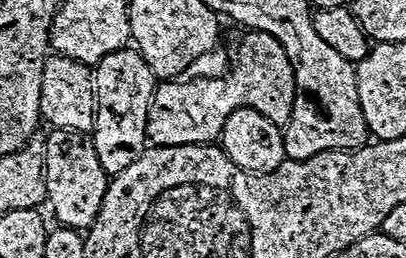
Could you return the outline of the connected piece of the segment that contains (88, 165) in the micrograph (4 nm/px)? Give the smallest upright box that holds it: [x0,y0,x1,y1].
[46,129,110,229]

